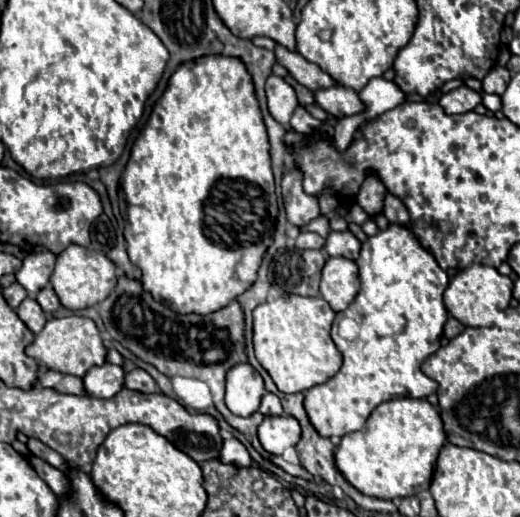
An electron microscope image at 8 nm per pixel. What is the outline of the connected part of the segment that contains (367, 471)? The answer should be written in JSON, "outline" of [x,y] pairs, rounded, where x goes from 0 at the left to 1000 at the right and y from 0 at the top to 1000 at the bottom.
{"outline":[[[765,768],[731,779],[692,834],[662,841],[642,892],[669,934],[692,954],[727,965],[765,965],[823,946],[854,857],[858,838],[842,791],[819,772]]]}

